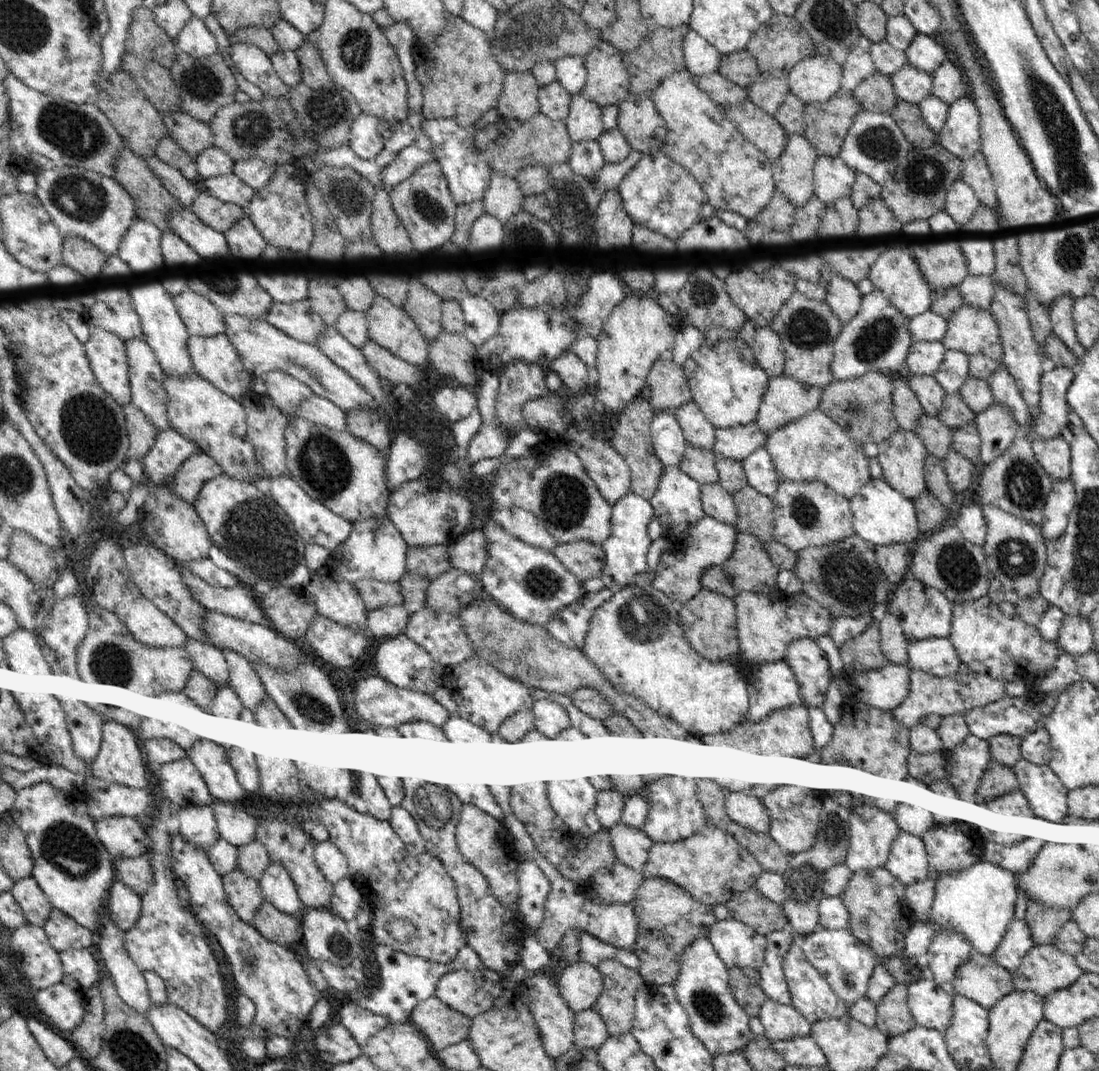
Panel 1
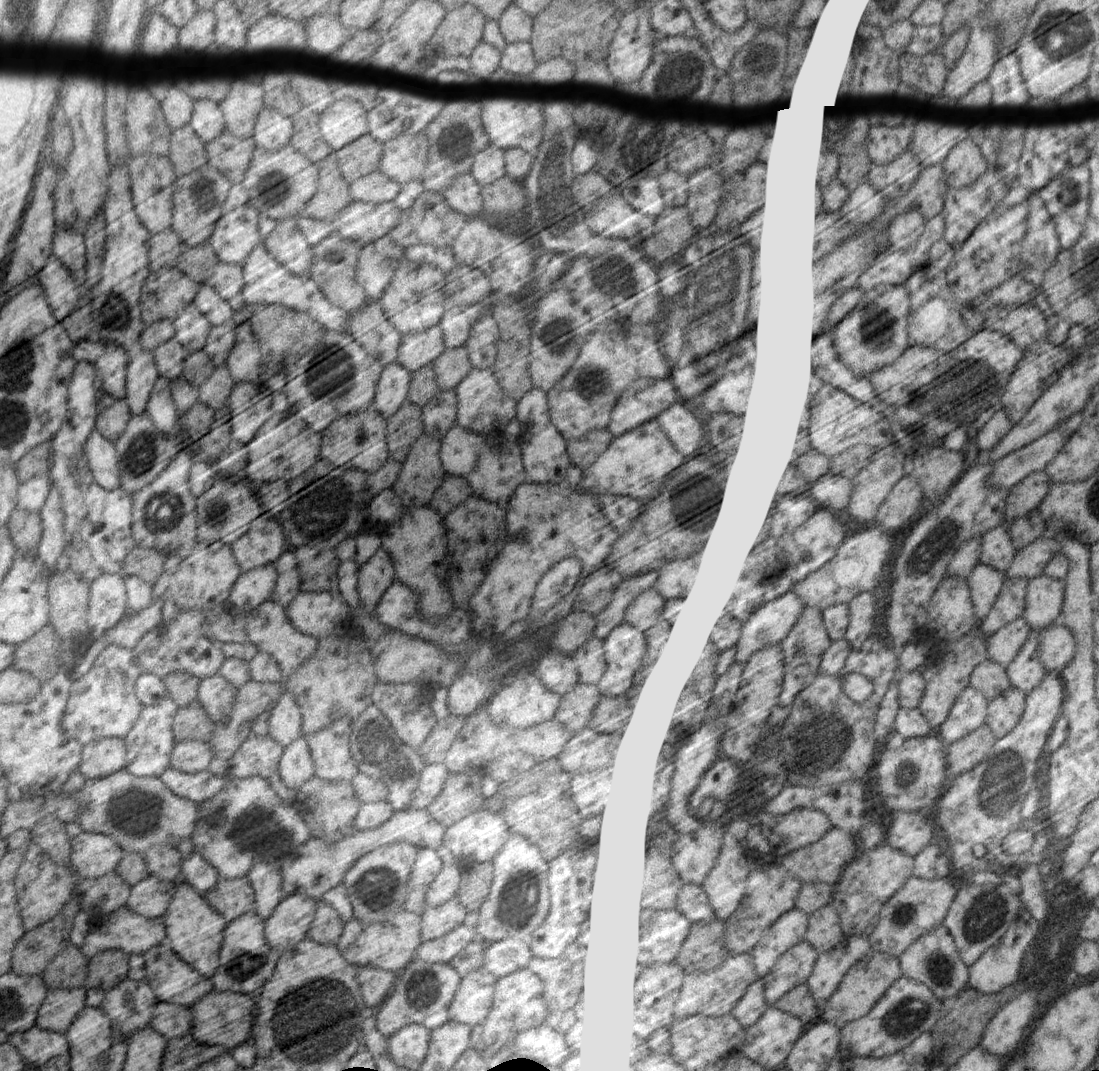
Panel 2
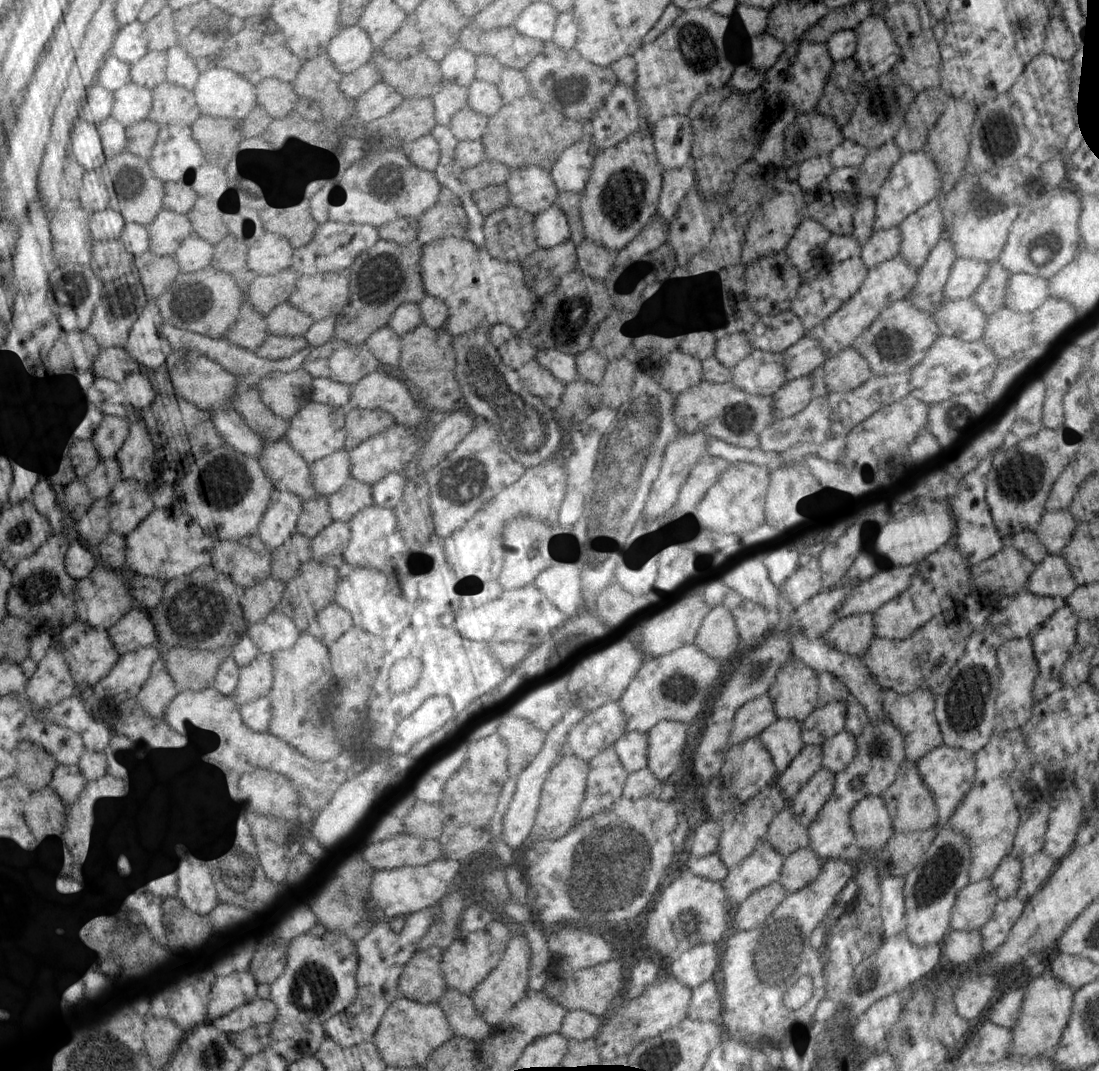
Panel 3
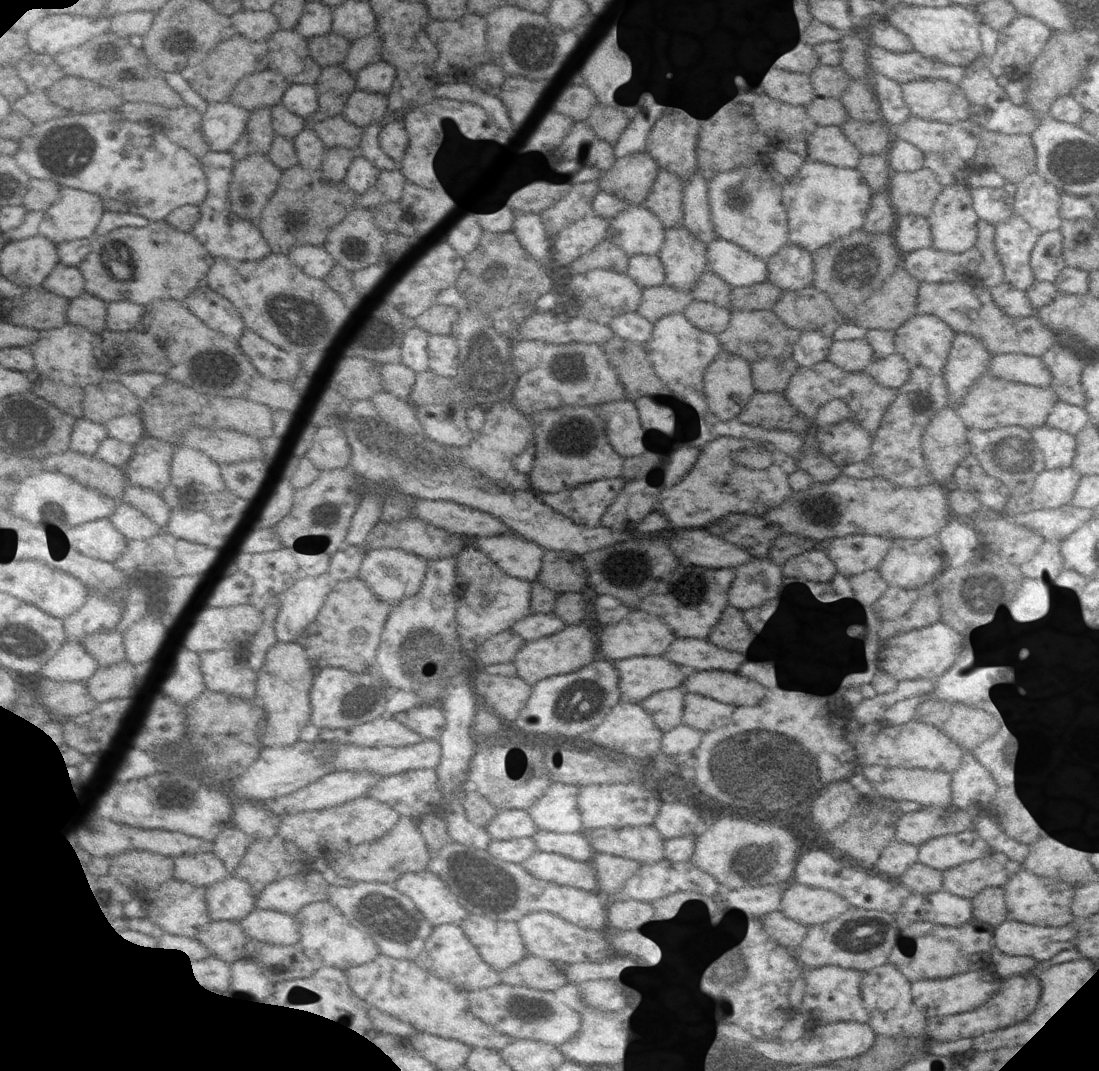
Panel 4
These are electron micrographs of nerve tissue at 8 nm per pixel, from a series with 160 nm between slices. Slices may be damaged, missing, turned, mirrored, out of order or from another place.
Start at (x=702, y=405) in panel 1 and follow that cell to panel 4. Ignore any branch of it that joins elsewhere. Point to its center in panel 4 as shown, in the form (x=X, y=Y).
(x=636, y=231)

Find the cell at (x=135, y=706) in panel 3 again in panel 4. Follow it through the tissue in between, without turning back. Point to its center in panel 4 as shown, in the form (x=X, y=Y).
(x=970, y=358)

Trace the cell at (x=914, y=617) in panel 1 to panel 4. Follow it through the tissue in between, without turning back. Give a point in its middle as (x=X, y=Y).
(x=910, y=234)

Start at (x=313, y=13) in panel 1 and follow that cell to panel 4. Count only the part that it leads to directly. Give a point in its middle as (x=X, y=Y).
(x=66, y=282)

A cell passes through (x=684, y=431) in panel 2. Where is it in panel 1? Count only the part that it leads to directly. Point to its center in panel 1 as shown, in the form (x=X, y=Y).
(x=467, y=554)

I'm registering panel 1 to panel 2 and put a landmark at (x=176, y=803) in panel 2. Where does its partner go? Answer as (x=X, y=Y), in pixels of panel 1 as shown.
(x=1026, y=878)

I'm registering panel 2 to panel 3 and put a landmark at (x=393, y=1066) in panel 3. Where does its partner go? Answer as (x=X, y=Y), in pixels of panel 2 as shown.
(x=646, y=975)

